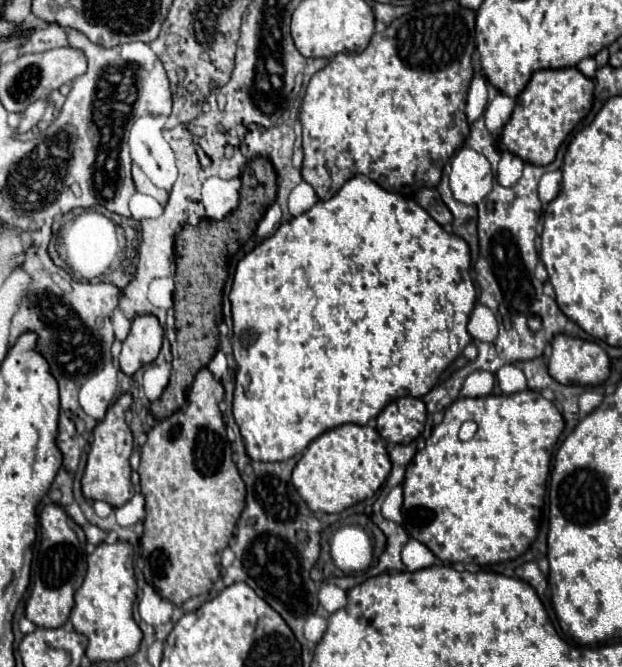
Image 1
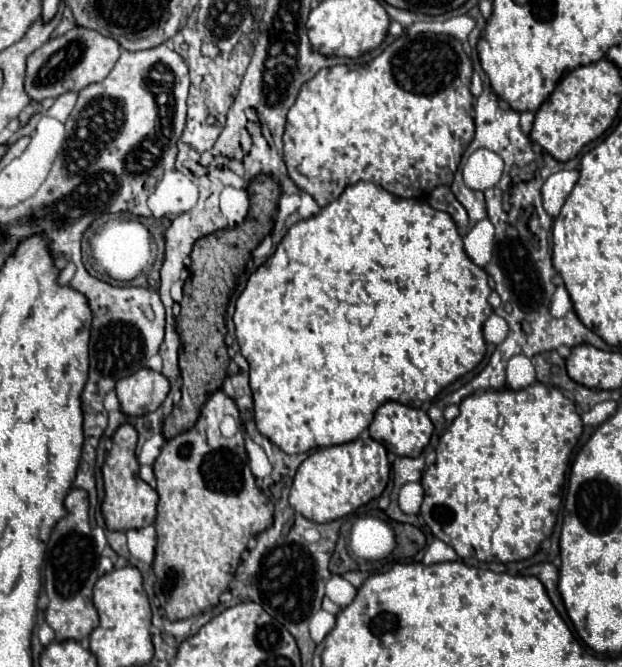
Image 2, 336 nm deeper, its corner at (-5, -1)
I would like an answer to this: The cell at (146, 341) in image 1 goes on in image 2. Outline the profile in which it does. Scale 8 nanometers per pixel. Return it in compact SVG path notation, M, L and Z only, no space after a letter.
M140 369L138 373L124 377L122 381L116 383L116 395L120 401L120 409L128 417L142 417L146 413L156 411L162 405L162 401L166 399L168 391L170 391L170 387L168 387L166 377L162 373L154 373L152 369Z

